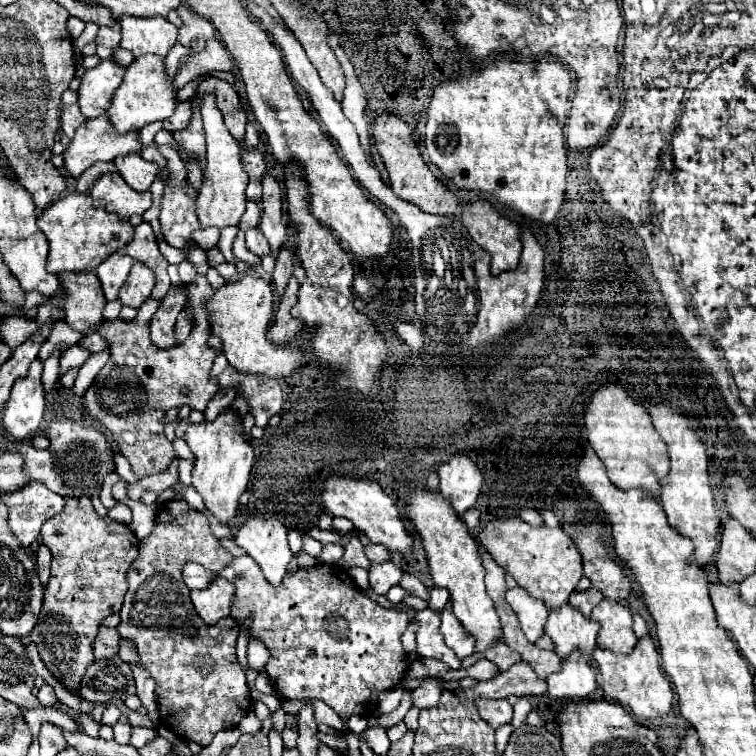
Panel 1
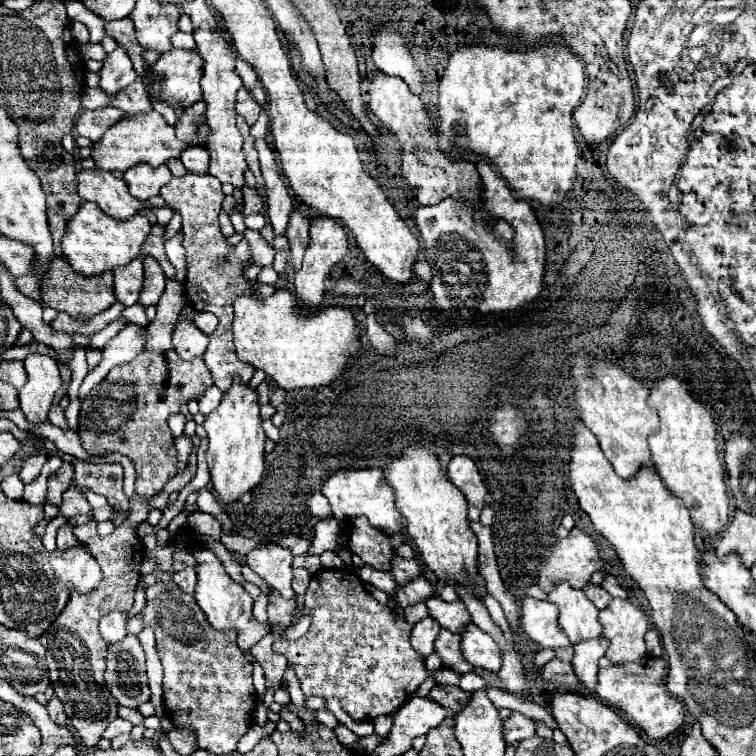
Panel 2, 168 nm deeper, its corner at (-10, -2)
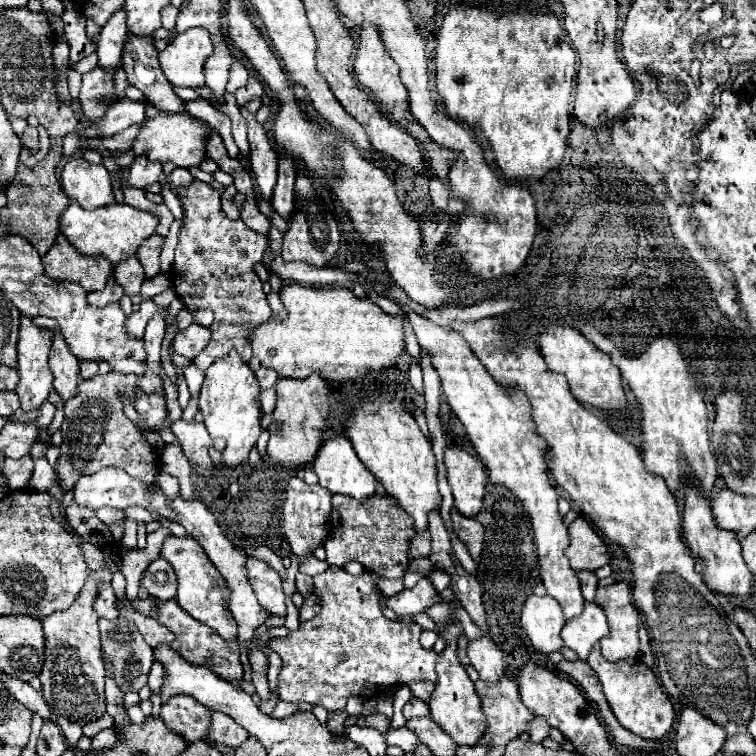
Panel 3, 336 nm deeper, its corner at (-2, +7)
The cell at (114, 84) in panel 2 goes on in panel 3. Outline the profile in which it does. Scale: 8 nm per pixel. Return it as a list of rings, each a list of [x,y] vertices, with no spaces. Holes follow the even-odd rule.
[[[124,7],[120,11],[116,11],[116,15],[112,15],[108,19],[108,23],[102,27],[100,37],[96,41],[96,53],[100,57],[100,67],[116,73],[116,65],[120,61],[120,53],[124,47],[124,39],[128,35],[128,27],[126,27],[126,11]]]

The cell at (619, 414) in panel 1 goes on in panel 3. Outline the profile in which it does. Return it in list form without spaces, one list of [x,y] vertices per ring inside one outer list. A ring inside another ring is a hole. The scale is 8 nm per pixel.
[[[548,325],[540,335],[540,353],[554,373],[564,373],[570,385],[570,393],[580,401],[596,409],[626,411],[626,393],[622,389],[622,375],[610,361],[610,357],[598,351],[580,331],[568,325]]]

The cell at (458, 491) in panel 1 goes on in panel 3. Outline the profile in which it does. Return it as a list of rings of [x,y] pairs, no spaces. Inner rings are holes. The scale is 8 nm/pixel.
[[[446,449],[444,465],[448,483],[452,487],[454,505],[464,517],[476,517],[482,511],[488,473],[478,457],[468,455],[464,449]]]

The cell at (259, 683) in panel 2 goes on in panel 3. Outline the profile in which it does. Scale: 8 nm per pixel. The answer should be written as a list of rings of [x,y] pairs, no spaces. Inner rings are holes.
[[[166,537],[160,555],[176,571],[176,577],[178,577],[176,603],[194,619],[216,629],[224,639],[236,639],[238,627],[226,605],[230,599],[230,589],[222,579],[220,571],[210,563],[208,555],[204,555],[204,549],[192,537]]]

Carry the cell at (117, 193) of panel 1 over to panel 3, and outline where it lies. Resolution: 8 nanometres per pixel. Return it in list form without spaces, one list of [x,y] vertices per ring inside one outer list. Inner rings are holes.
[[[72,157],[62,173],[60,183],[70,199],[76,199],[84,209],[98,209],[114,201],[110,173],[104,165],[92,165],[82,157]]]

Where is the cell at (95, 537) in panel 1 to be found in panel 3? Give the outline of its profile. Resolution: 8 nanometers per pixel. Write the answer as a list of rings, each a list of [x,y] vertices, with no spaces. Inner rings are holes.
[[[106,543],[104,547],[106,569],[90,573],[84,589],[78,599],[66,611],[56,611],[50,617],[42,619],[44,635],[46,635],[46,661],[40,673],[42,693],[52,711],[52,721],[64,733],[68,747],[76,747],[82,737],[82,727],[90,721],[100,719],[106,713],[106,697],[104,697],[104,661],[100,657],[100,635],[98,635],[98,617],[92,609],[98,585],[110,583],[112,573],[120,569],[120,553],[116,545]]]

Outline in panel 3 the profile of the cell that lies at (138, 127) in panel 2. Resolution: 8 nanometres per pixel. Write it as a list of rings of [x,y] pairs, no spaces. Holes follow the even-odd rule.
[[[160,113],[154,119],[146,119],[142,123],[142,131],[138,139],[132,143],[134,155],[146,155],[150,161],[172,161],[178,167],[194,167],[208,157],[206,139],[212,135],[212,127],[200,119],[194,119],[186,113]]]

